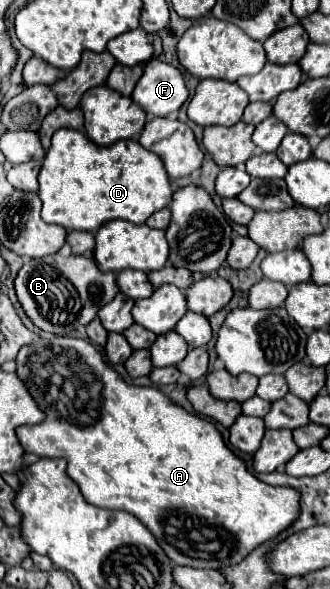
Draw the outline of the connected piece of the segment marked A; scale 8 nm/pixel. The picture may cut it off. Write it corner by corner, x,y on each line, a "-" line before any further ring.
43,336
37,342
23,346
17,354
17,376
23,380
23,384
27,386
29,394
33,396
33,400
37,402
39,410
43,410
45,420
35,424
35,426
19,426
17,428
17,438
21,442
21,446
25,448
25,452
37,454
39,458
67,458
67,476
79,486
81,494
95,506
99,508
111,508
111,510
125,510
129,514
135,514
143,526
155,536
157,544
165,550
165,554
169,556
169,560
173,564
179,566
191,566
191,568
223,568
223,566
233,566
239,564
253,548
257,548
259,544
275,538
279,532
283,532
299,514
299,492
293,488
277,488
271,484
265,484
261,480
257,480
253,474
249,474
245,462
235,456
227,444
223,442
219,430
215,428
213,422
187,412
183,406
173,404
173,400
163,394
157,388
141,388
141,386
131,386
127,384
117,370
113,370
103,354
89,342
83,338
71,338
71,336

